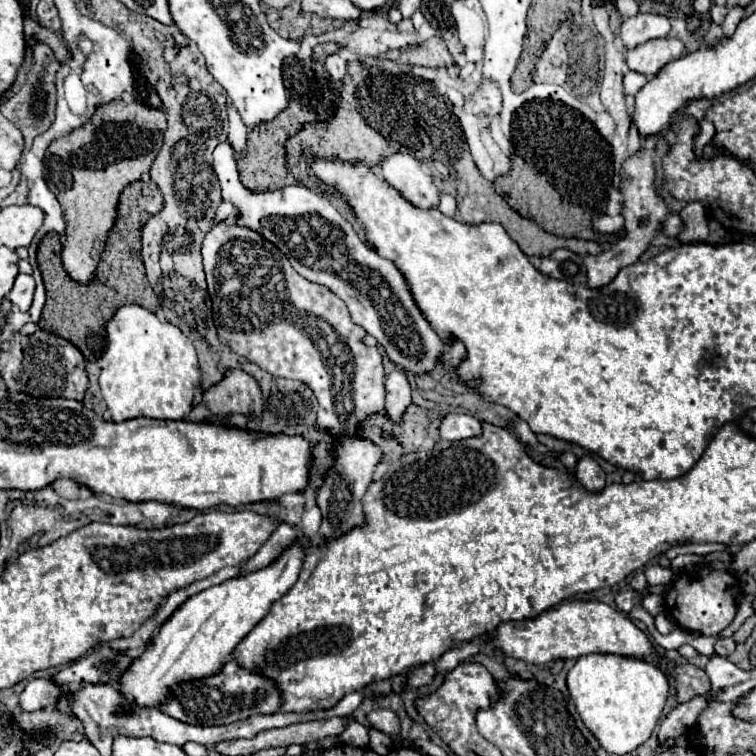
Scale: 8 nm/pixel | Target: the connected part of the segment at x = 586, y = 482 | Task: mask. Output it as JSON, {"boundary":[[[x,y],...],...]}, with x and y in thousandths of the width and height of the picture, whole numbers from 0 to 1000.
{"boundary":[[[778,602],[765,607],[765,612],[762,612],[762,631],[780,649],[794,649],[802,642],[802,636],[799,636],[802,628],[799,628],[796,618],[783,604],[778,604]]]}

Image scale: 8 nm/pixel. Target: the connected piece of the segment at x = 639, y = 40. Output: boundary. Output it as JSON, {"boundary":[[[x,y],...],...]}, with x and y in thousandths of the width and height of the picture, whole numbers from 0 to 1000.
{"boundary":[[[844,17],[841,22],[825,25],[820,49],[828,65],[839,65],[860,52],[881,49],[886,41],[886,28],[876,20],[862,20],[862,17]]]}

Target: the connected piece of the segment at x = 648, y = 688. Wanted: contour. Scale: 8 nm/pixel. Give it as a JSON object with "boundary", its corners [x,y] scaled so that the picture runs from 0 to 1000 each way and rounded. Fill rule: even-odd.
{"boundary":[[[812,864],[767,869],[751,888],[749,903],[772,959],[788,972],[804,996],[815,999],[839,993],[862,972],[886,914],[884,896],[873,882],[844,869]]]}

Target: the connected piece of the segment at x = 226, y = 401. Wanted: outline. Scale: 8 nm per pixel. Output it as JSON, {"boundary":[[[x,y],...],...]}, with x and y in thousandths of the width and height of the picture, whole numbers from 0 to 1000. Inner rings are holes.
{"boundary":[[[302,488],[294,504],[259,525],[257,536],[262,533],[267,533],[286,552],[304,552],[312,546],[325,552],[347,552],[349,544],[341,504],[317,488]]]}

